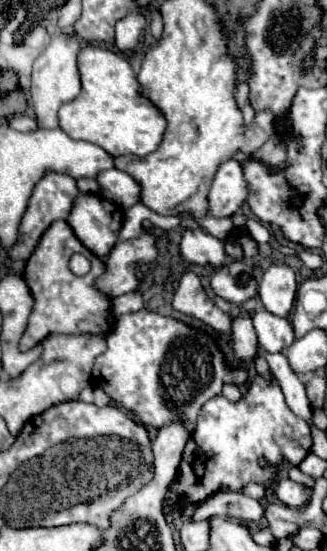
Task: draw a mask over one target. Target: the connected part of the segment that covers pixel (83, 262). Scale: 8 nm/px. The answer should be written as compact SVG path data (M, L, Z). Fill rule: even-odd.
M74 254L69 261L71 271L79 276L87 274L91 269L90 261L82 254Z

